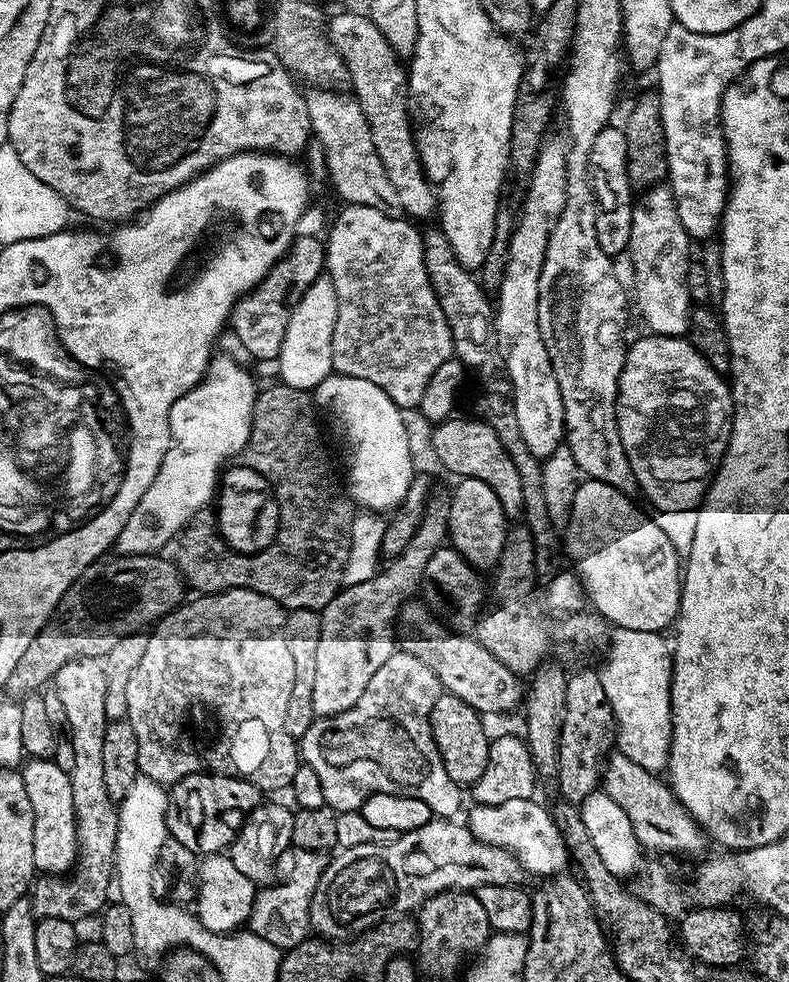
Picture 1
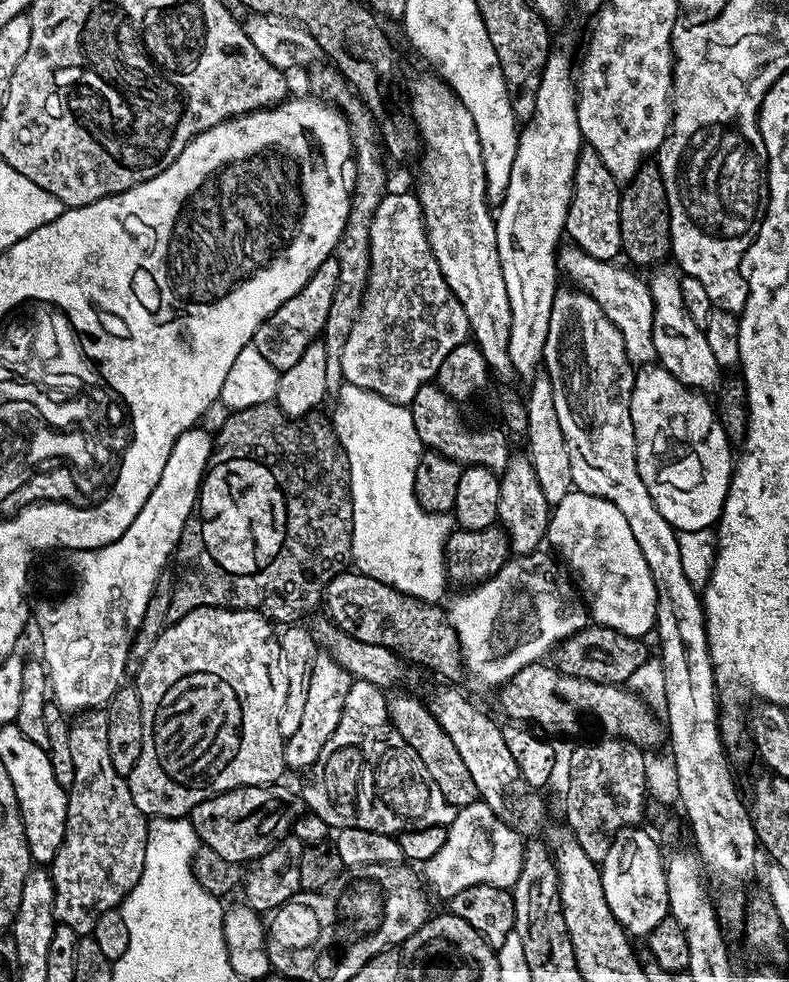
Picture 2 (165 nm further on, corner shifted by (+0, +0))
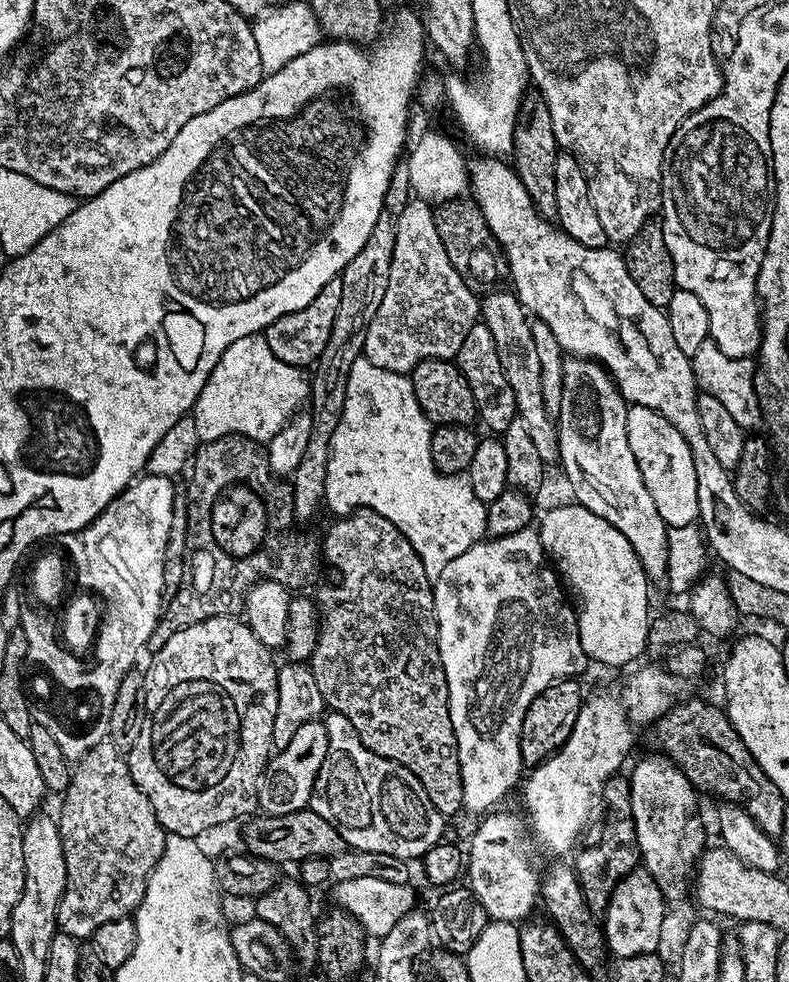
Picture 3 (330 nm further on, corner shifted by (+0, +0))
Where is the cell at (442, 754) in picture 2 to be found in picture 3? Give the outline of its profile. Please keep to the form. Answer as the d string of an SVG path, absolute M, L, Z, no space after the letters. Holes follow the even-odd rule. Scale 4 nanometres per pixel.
M358 508L351 516L341 516L331 521L333 524L324 532L322 539L322 556L336 567L336 572L340 575L340 581L332 584L329 588L324 588L318 596L318 631L316 634L316 644L310 653L310 667L313 672L314 680L321 690L325 705L331 711L342 714L350 718L350 726L358 734L358 738L374 754L382 758L392 760L399 767L410 770L418 778L423 795L427 796L428 801L435 806L445 818L452 818L452 815L463 809L464 799L462 798L462 774L458 766L458 742L454 734L454 726L450 722L450 710L448 709L448 683L444 667L440 661L440 647L438 646L438 626L436 625L436 607L432 597L433 581L428 579L426 570L410 542L390 522L390 518L382 518L369 508Z

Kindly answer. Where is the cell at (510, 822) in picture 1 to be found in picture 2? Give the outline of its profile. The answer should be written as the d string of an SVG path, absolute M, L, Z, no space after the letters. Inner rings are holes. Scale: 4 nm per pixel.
M477 802L459 809L454 822L447 825L447 830L448 837L442 850L438 850L434 858L422 864L423 883L429 889L432 887L441 896L441 901L451 900L454 894L458 894L458 890L466 890L466 886L489 884L511 889L518 882L526 851L525 841L519 832L498 819L490 806Z

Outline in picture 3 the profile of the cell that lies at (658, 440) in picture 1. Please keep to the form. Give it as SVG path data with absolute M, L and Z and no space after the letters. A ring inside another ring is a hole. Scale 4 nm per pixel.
M631 405L626 414L626 434L634 462L642 470L642 482L658 506L658 514L664 519L668 528L695 525L698 520L698 478L694 474L694 458L686 438L654 410L646 406Z

